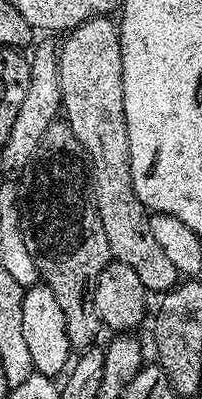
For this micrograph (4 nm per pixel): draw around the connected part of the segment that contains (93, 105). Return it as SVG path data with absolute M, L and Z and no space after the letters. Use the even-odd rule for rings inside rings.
M111 17L90 19L72 27L62 39L63 44L60 42L57 47L59 88L63 94L61 111L91 161L95 208L101 217L101 229L105 229L105 239L109 241L111 258L114 262L129 265L147 292L172 291L181 281L179 270L153 238L151 215L133 189L129 129L125 121L123 62L116 20Z

